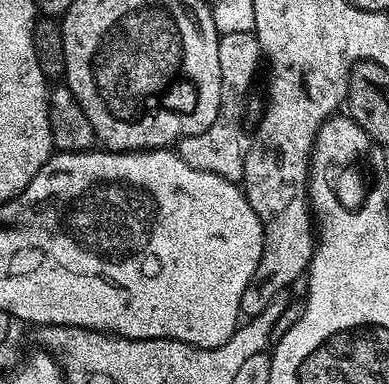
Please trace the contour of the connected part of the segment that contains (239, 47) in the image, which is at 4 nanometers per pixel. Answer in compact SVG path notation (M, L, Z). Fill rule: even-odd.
M255 31L226 34L218 42L218 70L222 70L222 98L220 113L215 122L202 134L189 136L178 144L178 154L190 166L203 172L218 174L233 182L244 179L246 154L250 147L250 132L244 129L244 99L256 76L256 67L262 64L260 43Z

